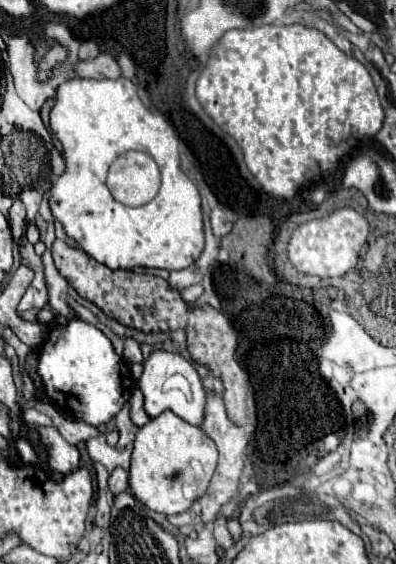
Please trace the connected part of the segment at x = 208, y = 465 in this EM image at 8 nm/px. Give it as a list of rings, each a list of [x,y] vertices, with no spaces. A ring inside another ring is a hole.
[[[164,411],[136,433],[130,461],[130,487],[148,509],[164,515],[182,513],[206,493],[216,461],[216,445],[200,427],[186,423],[172,411]]]

